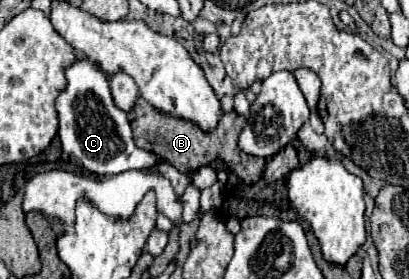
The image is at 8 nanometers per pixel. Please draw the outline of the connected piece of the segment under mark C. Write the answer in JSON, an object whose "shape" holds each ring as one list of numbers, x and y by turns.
{"shape":[[79,59,67,69,69,85,57,97,59,113,59,139,63,151,77,157,81,165,95,175,113,175,131,169,149,169,157,163,157,157,149,151,139,149,133,143,127,113,117,109,109,91,107,75,91,61]]}

